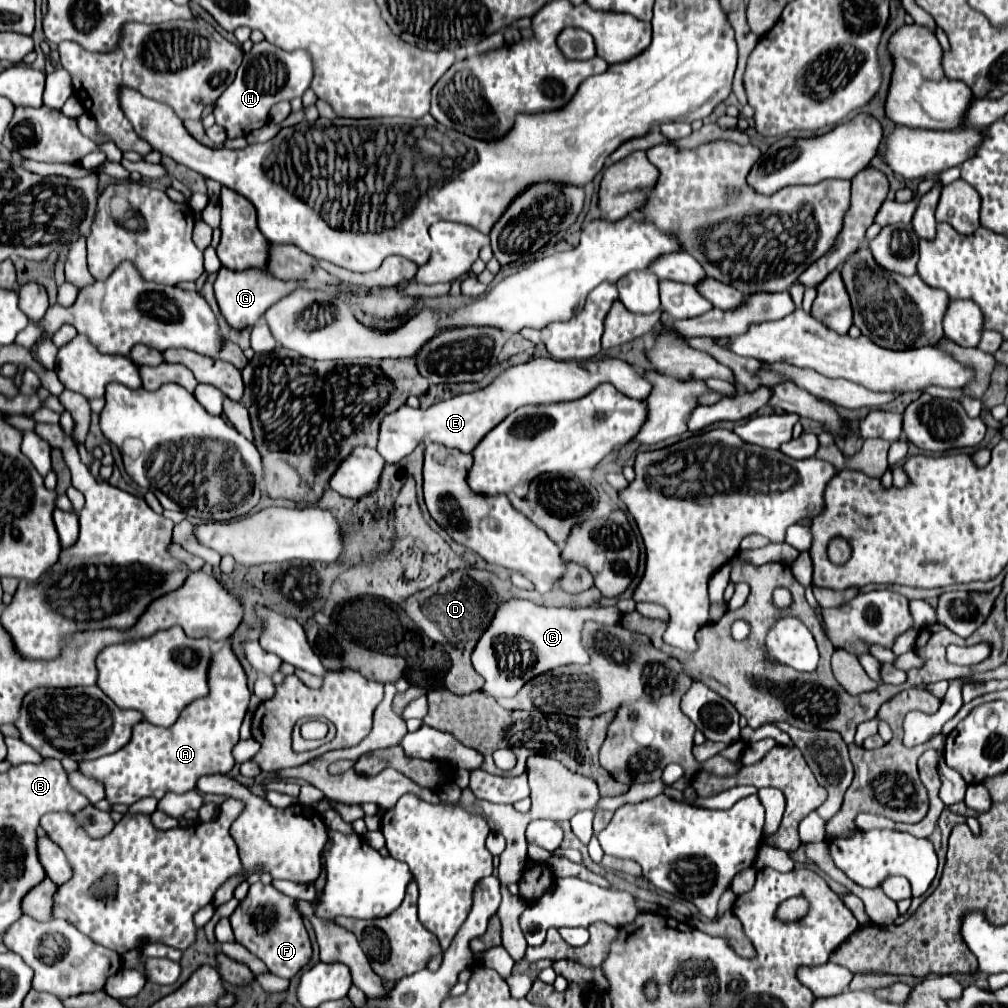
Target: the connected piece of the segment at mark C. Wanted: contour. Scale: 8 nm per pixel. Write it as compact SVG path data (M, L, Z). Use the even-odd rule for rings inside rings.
M511 599L511 601L507 601L507 603L503 603L501 607L499 607L499 611L495 613L495 619L491 621L491 625L489 625L489 629L483 633L483 637L479 639L479 643L477 643L477 647L475 647L475 651L473 651L473 667L475 667L475 671L485 679L485 685L483 685L483 693L487 695L487 697L493 697L493 699L501 699L501 697L515 697L517 693L519 693L519 689L523 687L523 683L525 681L531 681L533 677L537 677L538 675L551 671L551 669L562 666L562 665L569 665L572 663L577 663L583 665L583 663L587 663L587 653L585 653L585 647L583 647L583 643L581 643L581 629L583 629L583 623L587 620L594 620L599 623L603 623L605 625L614 625L619 623L622 619L622 613L619 612L619 609L616 606L611 607L589 607L589 608L582 608L579 611L573 611L573 609L565 609L565 607L539 607L539 605L533 605L531 601L521 601L521 599ZM519 639L525 639L527 643L531 643L531 649L537 653L537 661L535 661L535 665L533 667L529 667L529 665L521 665L519 661L517 661L517 641Z

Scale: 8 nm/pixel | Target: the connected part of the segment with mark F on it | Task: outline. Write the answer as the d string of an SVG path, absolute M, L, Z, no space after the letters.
M251 885L247 897L231 915L231 927L235 933L235 941L245 945L253 955L265 961L267 969L277 977L291 979L311 959L309 935L305 931L301 913L295 907L295 901L277 891L273 885Z

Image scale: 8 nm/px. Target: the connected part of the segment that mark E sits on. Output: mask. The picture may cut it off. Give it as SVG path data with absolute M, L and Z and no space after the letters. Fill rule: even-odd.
M537 357L523 365L509 367L491 385L475 393L463 393L463 395L439 401L431 405L429 409L411 409L409 405L403 405L401 409L397 409L395 413L383 419L377 453L385 459L385 463L401 461L421 443L441 443L445 447L471 453L477 447L477 443L515 409L523 405L581 399L589 395L601 383L611 383L615 385L617 391L627 393L627 397L641 399L641 401L645 401L649 393L653 391L653 385L645 379L645 375L633 371L631 365L619 359L555 361L551 357Z

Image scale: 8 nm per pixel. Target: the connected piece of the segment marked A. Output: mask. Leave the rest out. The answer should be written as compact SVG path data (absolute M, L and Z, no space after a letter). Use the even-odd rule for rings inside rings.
M225 641L225 645L213 655L213 661L209 667L209 695L207 697L197 699L191 705L187 705L183 709L183 713L179 715L177 723L171 727L157 727L149 721L141 721L139 725L135 725L131 741L123 749L115 751L113 755L103 755L93 761L83 761L83 763L79 763L79 769L81 769L81 773L85 773L89 777L97 777L99 781L105 783L105 795L107 795L107 801L111 801L111 803L133 805L143 797L161 799L169 791L173 791L173 793L191 791L191 789L195 789L197 779L201 775L213 775L213 773L225 775L233 769L235 759L233 759L231 751L239 741L239 727L243 723L243 717L247 715L249 697L251 697L251 691L247 687L245 669L241 667L237 655L233 653L231 643Z

